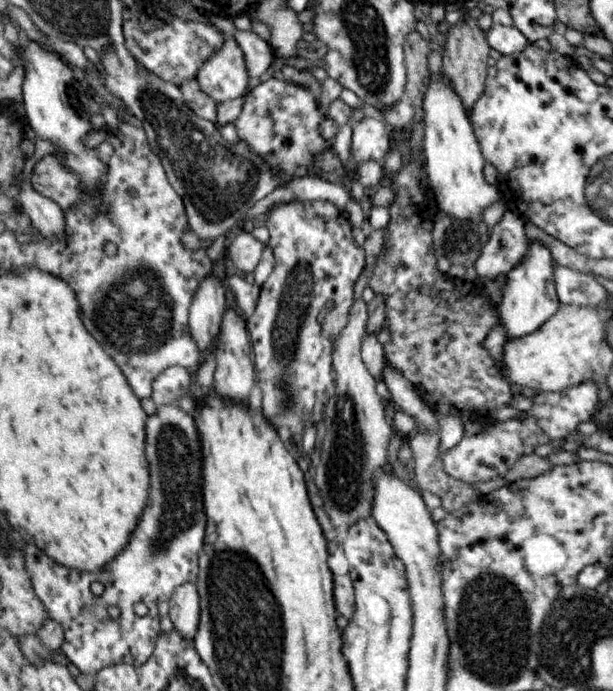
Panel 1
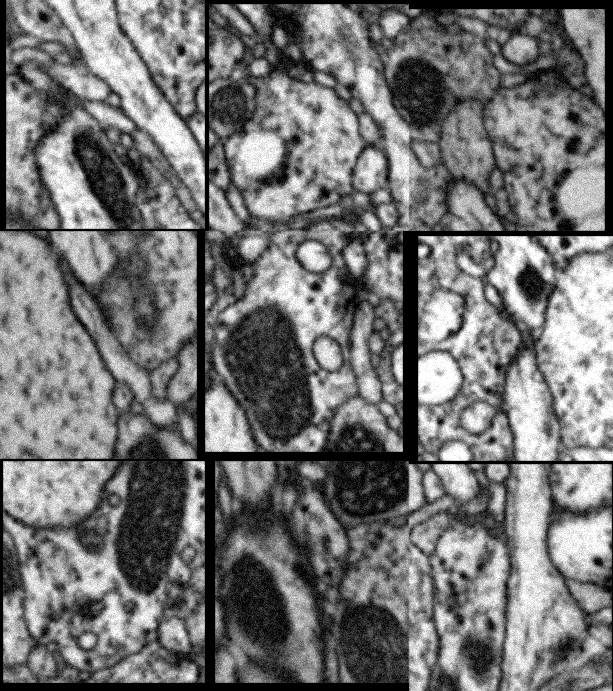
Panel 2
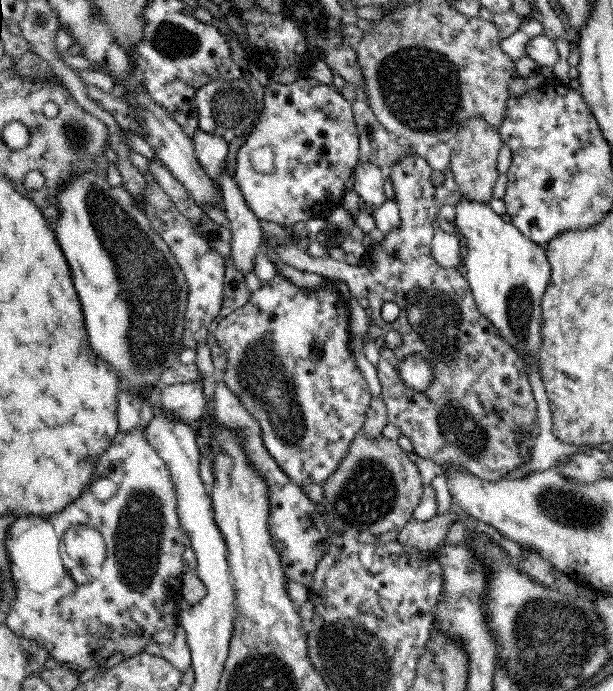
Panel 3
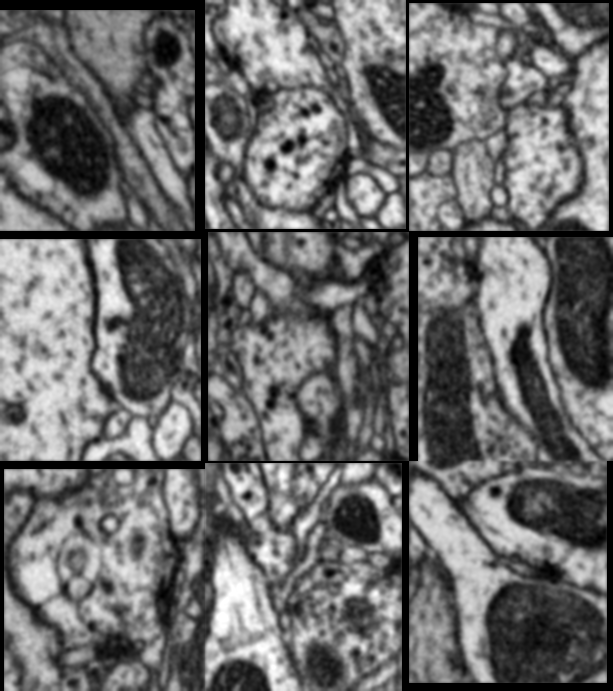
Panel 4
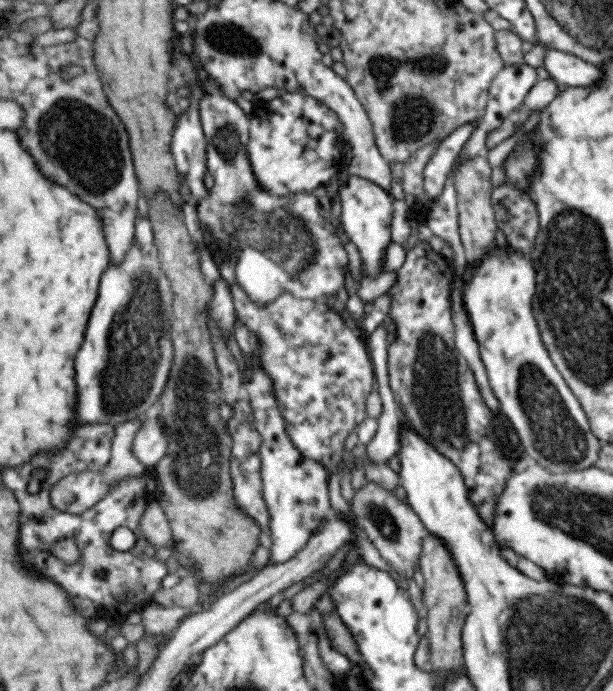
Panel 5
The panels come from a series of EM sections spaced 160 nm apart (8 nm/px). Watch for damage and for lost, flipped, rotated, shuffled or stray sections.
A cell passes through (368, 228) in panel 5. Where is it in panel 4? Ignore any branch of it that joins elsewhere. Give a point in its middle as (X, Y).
(367, 197)

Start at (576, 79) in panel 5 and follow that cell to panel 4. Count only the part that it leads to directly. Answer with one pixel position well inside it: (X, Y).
(548, 60)

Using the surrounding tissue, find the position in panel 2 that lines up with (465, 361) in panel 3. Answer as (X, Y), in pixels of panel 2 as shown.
(474, 366)

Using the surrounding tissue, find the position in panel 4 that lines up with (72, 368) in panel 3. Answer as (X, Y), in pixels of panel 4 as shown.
(83, 370)

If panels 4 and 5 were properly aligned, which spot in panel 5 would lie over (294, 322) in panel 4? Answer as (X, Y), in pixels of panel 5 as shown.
(288, 316)

